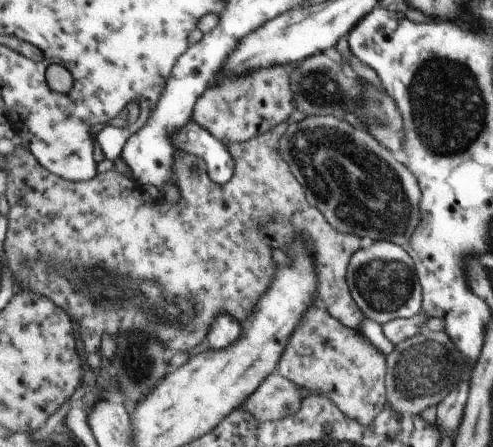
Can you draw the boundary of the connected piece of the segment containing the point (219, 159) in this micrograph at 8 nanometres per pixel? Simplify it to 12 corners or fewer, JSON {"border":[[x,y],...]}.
{"border":[[195,122],[172,139],[177,149],[206,160],[213,182],[233,178],[228,145]]}

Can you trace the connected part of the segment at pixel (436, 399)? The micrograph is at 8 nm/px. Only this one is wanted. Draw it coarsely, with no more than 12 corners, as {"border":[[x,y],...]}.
{"border":[[445,331],[385,357],[388,407],[420,416],[458,385],[464,362]]}

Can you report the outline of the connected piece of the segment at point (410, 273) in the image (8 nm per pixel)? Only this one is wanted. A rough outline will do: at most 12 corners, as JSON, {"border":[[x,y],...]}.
{"border":[[404,247],[352,252],[348,283],[363,317],[385,324],[420,312],[422,290]]}

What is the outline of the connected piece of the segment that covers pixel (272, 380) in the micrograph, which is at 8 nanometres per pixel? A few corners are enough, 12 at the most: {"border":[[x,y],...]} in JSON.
{"border":[[280,372],[245,402],[261,422],[295,416],[305,398]]}

